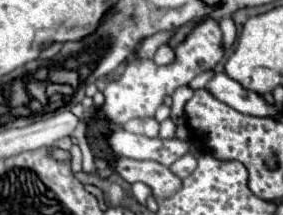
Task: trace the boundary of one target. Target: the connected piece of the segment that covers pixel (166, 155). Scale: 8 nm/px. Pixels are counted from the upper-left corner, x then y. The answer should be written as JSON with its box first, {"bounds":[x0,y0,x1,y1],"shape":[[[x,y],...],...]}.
{"bounds":[108,129,190,167],"shape":[[[114,129],[110,139],[108,139],[112,151],[120,157],[128,157],[128,159],[150,159],[156,163],[162,163],[166,167],[170,167],[176,159],[180,159],[182,155],[188,153],[190,145],[186,141],[180,139],[150,139],[144,135],[134,135],[128,133],[124,129]]]}

